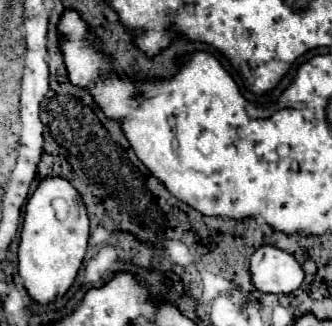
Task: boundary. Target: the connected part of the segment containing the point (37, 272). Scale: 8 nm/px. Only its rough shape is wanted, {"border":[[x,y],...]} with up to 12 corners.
{"border":[[63,178],[27,202],[19,276],[45,306],[67,294],[89,218]]}

